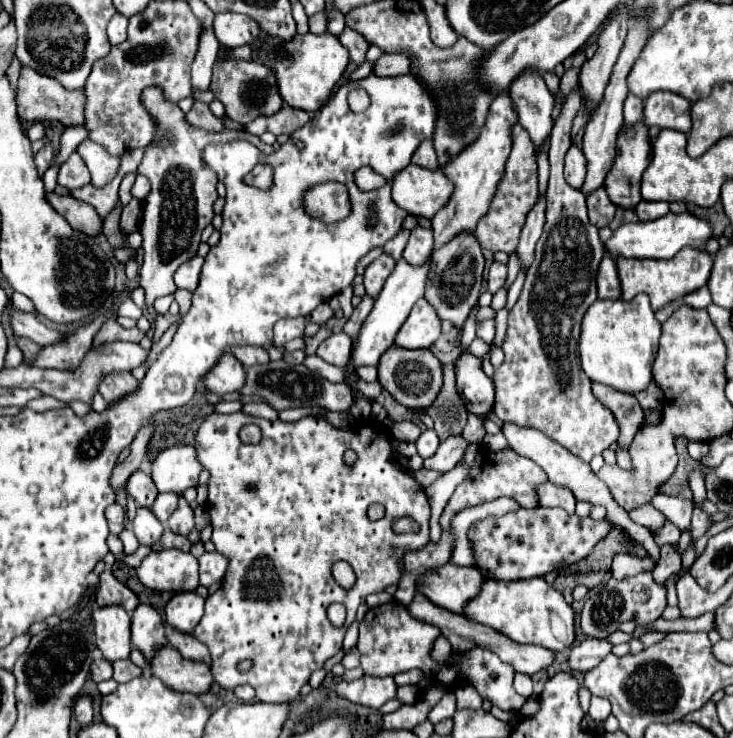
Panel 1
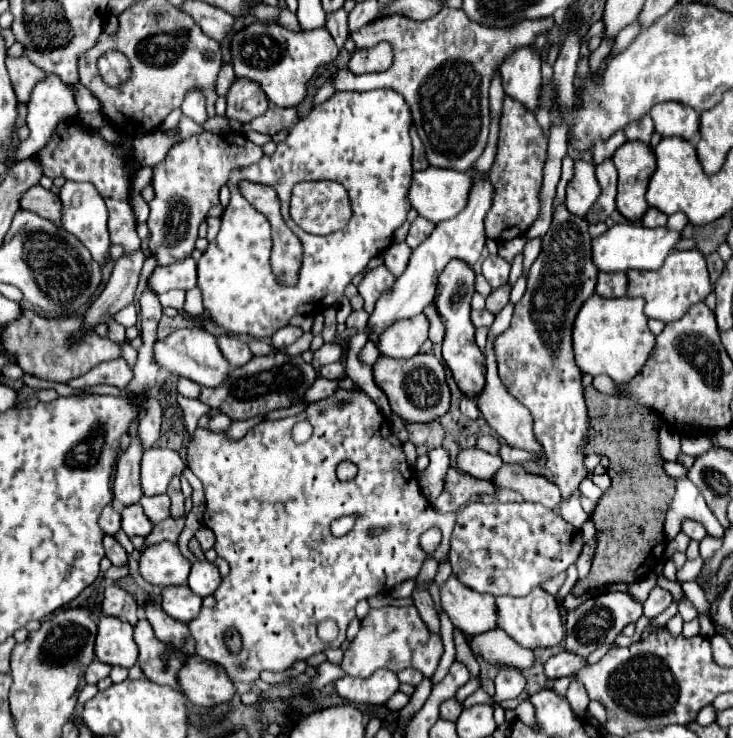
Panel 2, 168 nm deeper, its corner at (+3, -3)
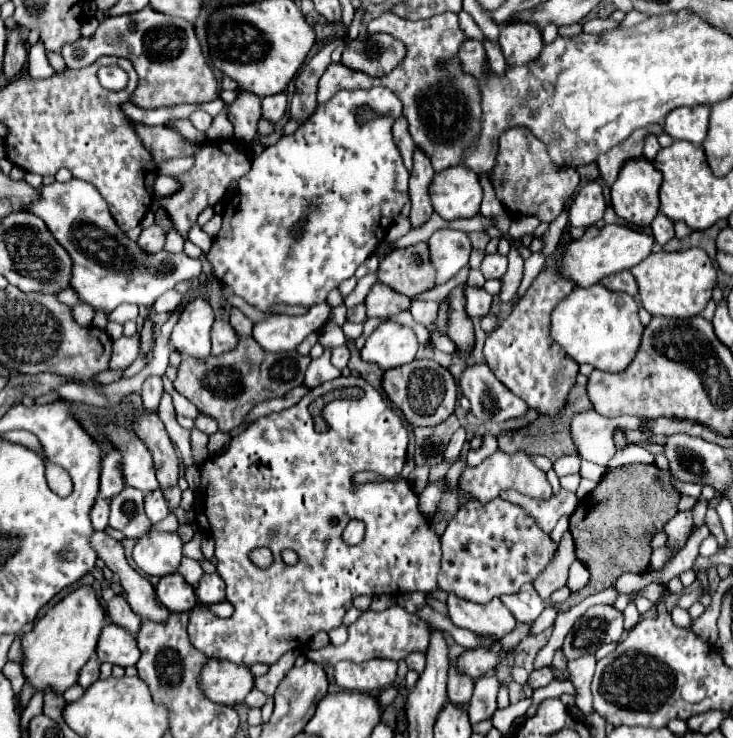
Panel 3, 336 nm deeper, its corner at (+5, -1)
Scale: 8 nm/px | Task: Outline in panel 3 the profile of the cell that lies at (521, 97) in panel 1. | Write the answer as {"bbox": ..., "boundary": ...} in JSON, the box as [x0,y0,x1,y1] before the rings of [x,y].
{"bbox":[499,20,543,66],"boundary":[[[509,20],[501,26],[499,44],[505,54],[505,60],[511,66],[533,62],[541,48],[543,48],[543,36],[541,30],[529,22]]]}

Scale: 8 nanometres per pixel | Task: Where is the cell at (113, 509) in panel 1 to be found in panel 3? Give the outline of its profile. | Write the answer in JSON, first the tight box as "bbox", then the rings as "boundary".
{"bbox":[91,498,109,530],"boundary":[[[97,498],[91,512],[91,524],[93,524],[93,530],[105,530],[107,528],[107,520],[109,520],[109,502],[103,500],[103,498]]]}

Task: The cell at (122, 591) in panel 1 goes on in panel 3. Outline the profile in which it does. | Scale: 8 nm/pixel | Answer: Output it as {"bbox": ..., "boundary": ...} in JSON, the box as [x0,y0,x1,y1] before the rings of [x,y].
{"bbox":[107,594,141,634],"boundary":[[[117,594],[113,596],[109,602],[107,602],[107,614],[109,614],[109,620],[121,628],[125,628],[127,632],[131,634],[137,634],[139,632],[139,626],[141,626],[141,616],[137,616],[129,602],[125,600],[125,596]]]}

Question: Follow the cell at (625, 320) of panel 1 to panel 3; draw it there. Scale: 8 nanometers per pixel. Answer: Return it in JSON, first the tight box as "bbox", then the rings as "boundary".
{"bbox":[551,286,643,370],"boundary":[[[605,286],[575,288],[551,312],[551,338],[577,364],[591,364],[597,370],[625,370],[641,344],[643,324],[637,314],[637,302],[625,292],[611,292]]]}

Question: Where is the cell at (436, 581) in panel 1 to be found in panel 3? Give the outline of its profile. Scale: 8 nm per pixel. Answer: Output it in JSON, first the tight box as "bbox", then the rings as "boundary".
{"bbox":[447,594,517,640],"boundary":[[[449,594],[447,606],[451,622],[477,636],[493,636],[495,640],[501,640],[517,626],[511,610],[499,598],[493,598],[493,602],[485,606],[477,606],[475,602],[465,602],[463,598],[453,598],[453,594]]]}

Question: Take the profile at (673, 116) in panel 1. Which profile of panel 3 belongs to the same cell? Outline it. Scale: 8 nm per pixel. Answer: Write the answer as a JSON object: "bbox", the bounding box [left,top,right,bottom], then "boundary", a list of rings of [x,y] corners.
{"bbox":[665,106,709,144],"boundary":[[[683,106],[681,110],[673,110],[665,118],[665,132],[675,140],[701,144],[709,130],[709,114],[709,106]]]}

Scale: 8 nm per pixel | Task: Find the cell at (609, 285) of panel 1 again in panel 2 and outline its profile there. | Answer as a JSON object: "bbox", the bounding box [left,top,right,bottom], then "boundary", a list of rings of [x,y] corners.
{"bbox":[595,272,627,298],"boundary":[[[599,272],[595,292],[603,298],[621,298],[627,294],[625,272]]]}

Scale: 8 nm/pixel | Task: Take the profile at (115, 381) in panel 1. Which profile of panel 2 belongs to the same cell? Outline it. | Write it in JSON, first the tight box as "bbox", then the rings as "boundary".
{"bbox":[67,358,133,390],"boundary":[[[123,358],[119,360],[111,360],[111,362],[103,362],[99,366],[95,366],[93,370],[89,370],[87,374],[69,380],[67,384],[71,388],[91,388],[91,386],[99,386],[99,384],[109,384],[115,386],[119,390],[123,390],[123,384],[129,384],[133,378],[133,370],[127,366],[127,362]]]}

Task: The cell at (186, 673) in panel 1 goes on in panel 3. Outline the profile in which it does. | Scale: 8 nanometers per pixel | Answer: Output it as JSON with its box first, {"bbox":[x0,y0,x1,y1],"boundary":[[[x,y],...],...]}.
{"bbox":[201,658,255,704],"boundary":[[[209,658],[201,672],[201,688],[205,696],[217,704],[239,704],[255,688],[255,676],[249,666],[239,666],[229,660]]]}

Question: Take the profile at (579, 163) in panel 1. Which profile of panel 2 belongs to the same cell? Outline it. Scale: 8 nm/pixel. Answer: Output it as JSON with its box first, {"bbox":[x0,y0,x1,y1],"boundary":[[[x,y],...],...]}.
{"bbox":[567,160,599,216],"boundary":[[[575,160],[573,178],[567,184],[567,208],[577,216],[585,216],[597,198],[599,184],[595,180],[595,166],[585,160]]]}

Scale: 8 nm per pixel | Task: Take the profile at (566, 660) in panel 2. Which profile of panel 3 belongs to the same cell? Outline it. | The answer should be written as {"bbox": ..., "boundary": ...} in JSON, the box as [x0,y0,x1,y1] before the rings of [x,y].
{"bbox":[527,668,553,690],"boundary":[[[539,668],[539,670],[533,670],[533,672],[531,672],[531,676],[529,676],[527,684],[529,684],[529,688],[531,688],[531,690],[537,690],[537,688],[547,686],[551,680],[553,680],[551,670],[549,670],[549,668]]]}

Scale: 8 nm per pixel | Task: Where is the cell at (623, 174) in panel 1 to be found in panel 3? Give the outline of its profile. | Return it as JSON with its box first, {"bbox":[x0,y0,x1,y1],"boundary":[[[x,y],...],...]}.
{"bbox":[611,158,661,226],"boundary":[[[635,158],[631,162],[625,162],[621,168],[615,184],[611,186],[611,204],[619,218],[627,220],[635,226],[649,226],[653,218],[659,214],[659,186],[661,186],[661,172],[649,162],[647,158]]]}

